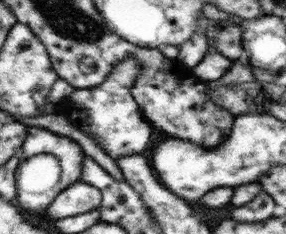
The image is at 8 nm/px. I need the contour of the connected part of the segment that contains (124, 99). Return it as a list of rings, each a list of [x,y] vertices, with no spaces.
[[[123,58],[115,64],[113,72],[99,86],[77,89],[64,98],[66,108],[57,111],[59,116],[68,118],[82,132],[97,135],[97,141],[111,159],[127,155],[144,155],[153,133],[153,125],[146,119],[140,105],[131,96],[131,87],[143,73],[143,64],[137,58]]]

